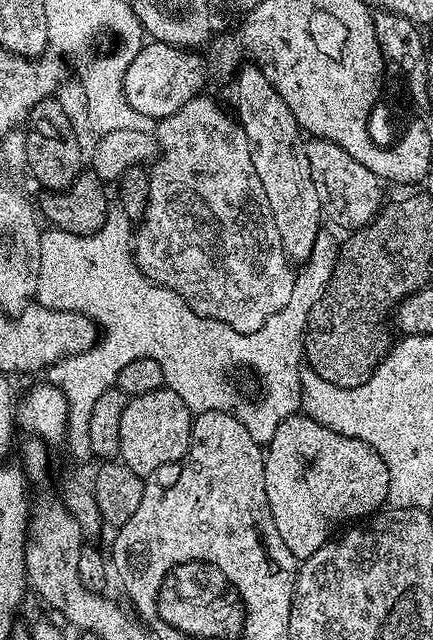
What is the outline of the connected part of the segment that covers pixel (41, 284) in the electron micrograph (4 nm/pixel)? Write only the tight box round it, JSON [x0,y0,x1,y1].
[35,210,338,464]

